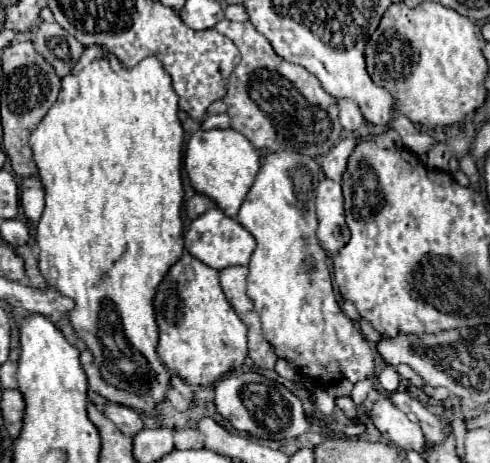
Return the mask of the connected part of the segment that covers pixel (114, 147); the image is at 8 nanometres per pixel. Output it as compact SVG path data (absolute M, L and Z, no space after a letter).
M86 47L84 55L80 57L78 65L70 71L68 77L62 79L62 91L56 99L56 103L50 107L42 123L32 131L30 135L30 147L34 151L34 159L38 165L38 175L44 187L44 213L36 227L36 243L40 247L38 255L38 267L44 279L58 289L60 295L74 299L74 309L68 311L68 319L76 331L76 335L88 345L88 349L94 355L94 361L104 377L106 383L130 391L134 395L146 395L150 393L150 399L154 403L166 401L166 393L170 389L170 371L162 365L156 347L158 347L158 325L156 325L156 311L154 311L154 295L168 273L168 269L180 259L184 245L182 245L182 201L184 201L184 187L180 177L180 163L182 163L182 143L184 143L184 131L178 119L178 95L172 91L172 81L168 79L168 73L164 67L160 67L160 61L156 57L148 57L140 61L134 69L124 71L120 67L120 61L114 55L108 55L102 47Z

